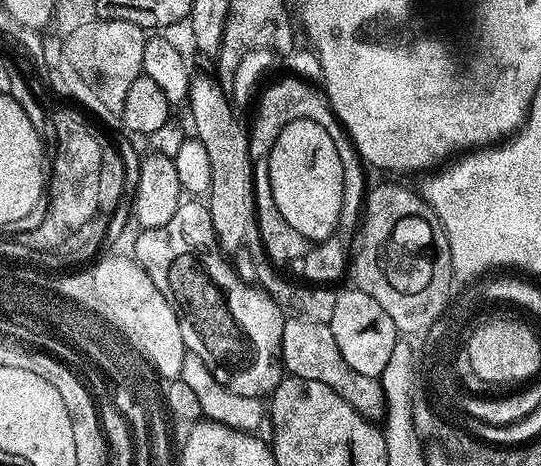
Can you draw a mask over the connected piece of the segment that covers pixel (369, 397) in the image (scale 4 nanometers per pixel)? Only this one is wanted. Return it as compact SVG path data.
M287 318L283 324L279 356L284 371L290 377L325 384L325 388L337 392L337 396L341 396L341 400L348 402L363 418L379 420L386 415L387 405L383 400L382 381L356 372L347 363L345 356L341 356L341 348L337 348L337 340L333 340L330 325L313 324L300 318Z

